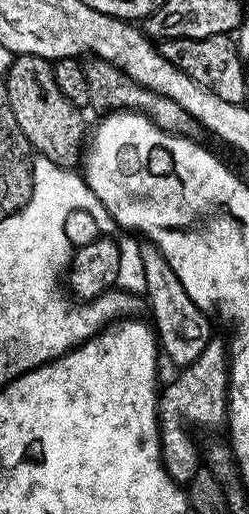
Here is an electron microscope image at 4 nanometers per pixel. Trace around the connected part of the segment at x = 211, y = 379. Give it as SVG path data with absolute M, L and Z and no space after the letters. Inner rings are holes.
M210 338L207 346L203 350L203 354L199 354L199 358L195 358L195 362L191 362L186 368L180 369L176 374L177 377L170 382L169 385L160 389L157 397L157 425L161 431L161 461L167 470L167 474L171 474L171 478L175 483L182 486L188 485L189 480L197 469L202 467L202 453L199 451L198 441L193 441L189 437L189 424L221 424L224 425L227 420L229 410L229 361L231 359L230 349L217 338Z

